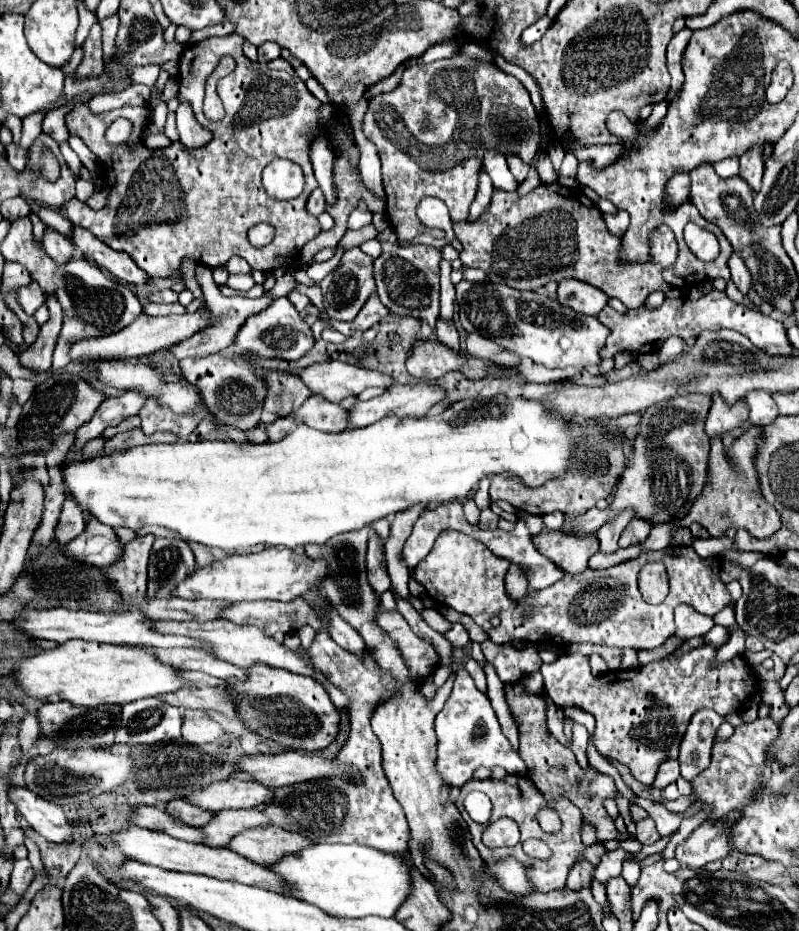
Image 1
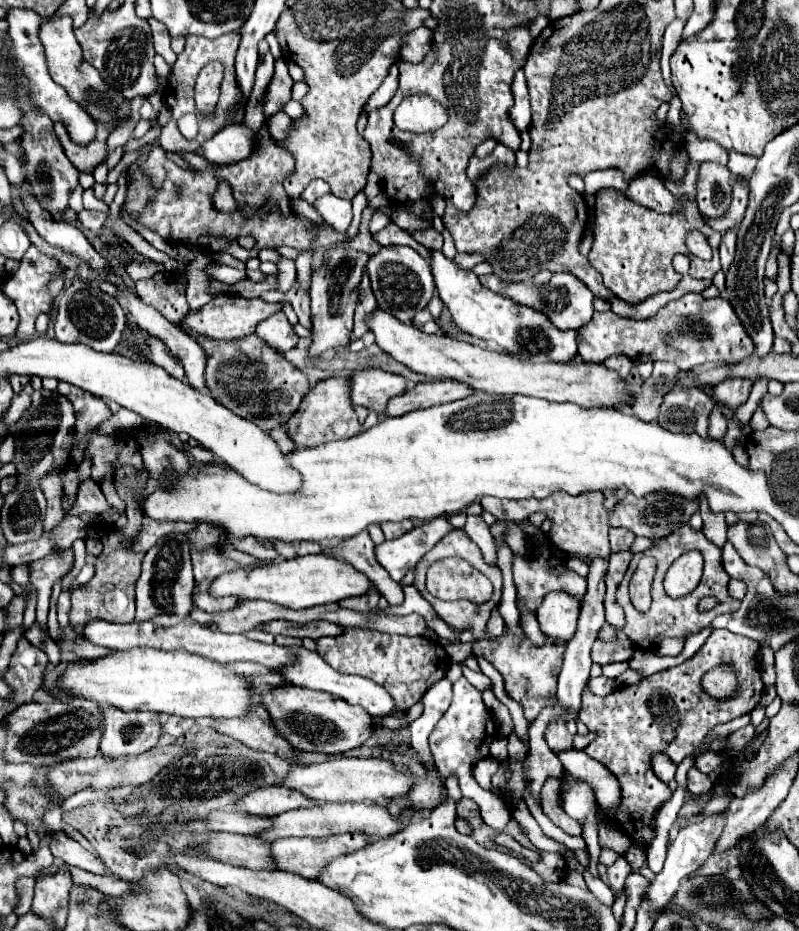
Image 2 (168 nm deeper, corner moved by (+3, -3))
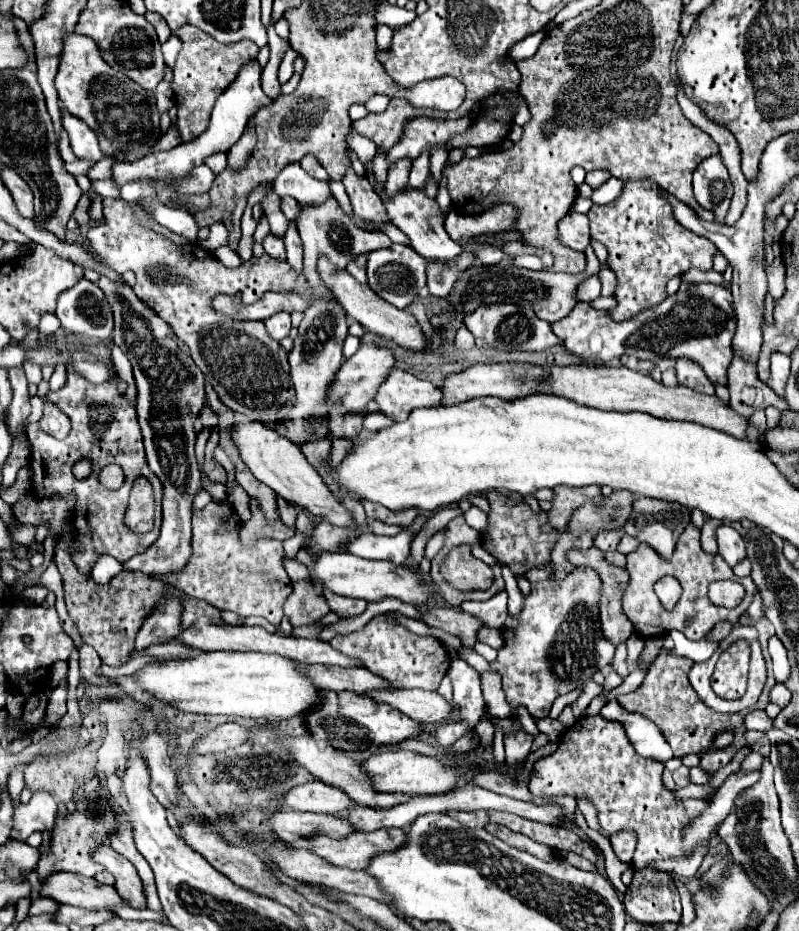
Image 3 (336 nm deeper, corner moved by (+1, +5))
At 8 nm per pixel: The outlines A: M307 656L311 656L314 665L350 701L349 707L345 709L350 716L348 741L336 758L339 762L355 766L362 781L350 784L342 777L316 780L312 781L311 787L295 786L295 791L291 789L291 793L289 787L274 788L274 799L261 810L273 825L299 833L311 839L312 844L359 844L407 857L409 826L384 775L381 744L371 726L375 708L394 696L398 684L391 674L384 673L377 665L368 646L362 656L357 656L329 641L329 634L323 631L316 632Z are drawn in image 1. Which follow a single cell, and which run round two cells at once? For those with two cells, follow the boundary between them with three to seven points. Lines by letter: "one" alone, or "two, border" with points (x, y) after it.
A: one

